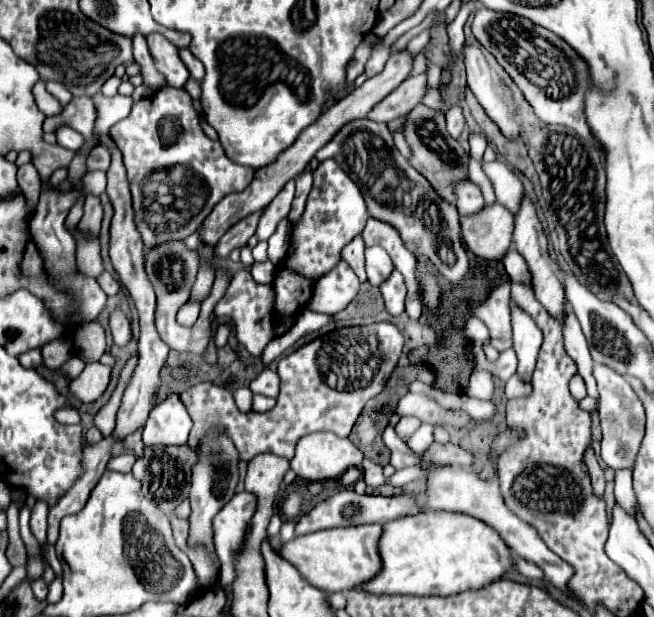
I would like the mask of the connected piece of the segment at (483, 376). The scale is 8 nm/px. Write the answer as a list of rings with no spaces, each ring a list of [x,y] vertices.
[[[473,370],[465,394],[473,396],[473,398],[481,398],[481,400],[491,400],[493,392],[495,392],[493,376],[485,370]]]

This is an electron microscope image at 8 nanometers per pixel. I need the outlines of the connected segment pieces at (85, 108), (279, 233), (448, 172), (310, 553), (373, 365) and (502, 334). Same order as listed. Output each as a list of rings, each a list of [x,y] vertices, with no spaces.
[[[73,98],[65,108],[63,114],[53,116],[53,118],[45,118],[43,122],[43,130],[45,132],[53,132],[57,126],[65,124],[75,128],[77,132],[81,132],[85,138],[91,136],[91,128],[95,122],[95,106],[91,98]]]
[[[283,218],[277,224],[277,230],[273,232],[273,236],[269,238],[269,260],[275,266],[285,260],[285,254],[287,254],[287,248],[289,248],[289,240],[291,240],[291,224],[289,224],[287,218]]]
[[[425,104],[415,106],[409,114],[403,116],[403,134],[407,144],[411,146],[411,158],[409,164],[423,174],[433,190],[447,202],[455,202],[453,198],[453,184],[461,178],[467,178],[467,152],[459,146],[457,140],[449,138],[445,130],[445,116],[439,110],[427,108]]]
[[[381,524],[329,528],[329,530],[319,530],[307,536],[297,536],[295,540],[283,544],[279,554],[287,558],[289,562],[293,562],[297,570],[301,570],[305,580],[317,586],[319,590],[343,592],[373,580],[381,572],[383,568],[381,554],[379,554],[381,536],[383,536]]]
[[[387,320],[373,322],[369,326],[337,328],[311,340],[279,360],[277,372],[281,376],[281,392],[275,408],[263,414],[243,414],[237,410],[229,390],[210,382],[197,384],[181,392],[181,398],[193,418],[189,446],[197,450],[199,440],[209,426],[225,426],[243,460],[251,460],[263,452],[273,452],[291,460],[297,440],[309,432],[329,430],[341,438],[349,438],[363,406],[383,390],[385,380],[397,366],[403,342],[401,330]]]
[[[499,284],[491,290],[489,298],[471,308],[473,316],[485,322],[485,326],[491,332],[491,338],[501,338],[501,340],[511,340],[511,310],[509,310],[509,284]]]

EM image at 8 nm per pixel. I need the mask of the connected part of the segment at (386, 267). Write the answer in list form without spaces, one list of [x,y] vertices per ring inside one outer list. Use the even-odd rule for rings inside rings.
[[[369,246],[365,248],[365,270],[367,270],[369,282],[373,286],[379,286],[391,274],[393,262],[381,246]]]

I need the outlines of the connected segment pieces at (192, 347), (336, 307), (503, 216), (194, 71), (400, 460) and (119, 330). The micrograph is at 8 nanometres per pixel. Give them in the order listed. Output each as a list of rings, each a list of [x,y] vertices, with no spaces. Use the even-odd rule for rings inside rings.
[[[167,242],[165,246],[157,246],[157,250],[145,252],[145,266],[149,280],[157,294],[157,312],[155,312],[155,326],[165,344],[169,344],[173,350],[181,354],[193,354],[203,356],[207,352],[207,346],[211,338],[201,338],[201,334],[193,334],[189,328],[183,328],[175,322],[175,314],[181,308],[181,304],[187,302],[191,294],[191,286],[195,282],[197,270],[199,270],[199,256],[195,250],[187,250],[183,242]]]
[[[337,262],[335,268],[331,268],[327,274],[323,274],[313,288],[313,296],[307,304],[313,312],[323,314],[337,314],[357,296],[359,292],[359,278],[349,268],[347,262]]]
[[[499,202],[483,206],[477,214],[461,216],[461,236],[467,248],[485,258],[501,260],[511,246],[513,214]]]
[[[183,48],[183,50],[179,50],[179,52],[181,52],[181,58],[183,58],[189,74],[191,74],[197,82],[201,82],[201,80],[205,78],[205,68],[203,68],[203,64],[189,52],[189,48]]]
[[[387,426],[383,430],[383,442],[391,450],[391,465],[397,470],[403,470],[421,462],[421,456],[409,450],[409,446],[397,436],[393,426]]]
[[[113,310],[109,314],[109,328],[113,334],[113,344],[115,346],[127,346],[131,340],[131,324],[129,318],[125,316],[125,312],[121,310]]]

